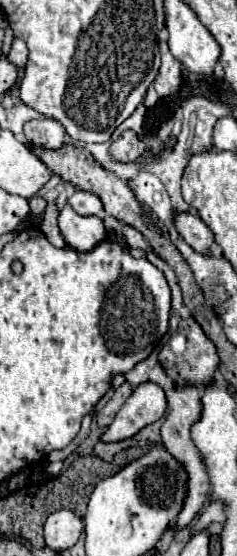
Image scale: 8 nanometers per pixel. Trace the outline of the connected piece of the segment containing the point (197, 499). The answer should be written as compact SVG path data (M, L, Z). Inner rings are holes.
M186 384L186 386L174 386L168 390L168 412L166 412L166 420L162 424L162 444L166 446L166 450L178 458L184 468L188 470L188 498L184 502L184 510L178 514L176 522L172 522L172 526L184 528L190 526L190 522L196 518L196 514L202 510L204 502L206 502L206 494L208 494L208 474L206 474L206 466L202 460L202 454L198 452L198 448L194 446L192 438L190 438L190 426L200 418L202 412L202 404L200 404L200 388L194 384Z

